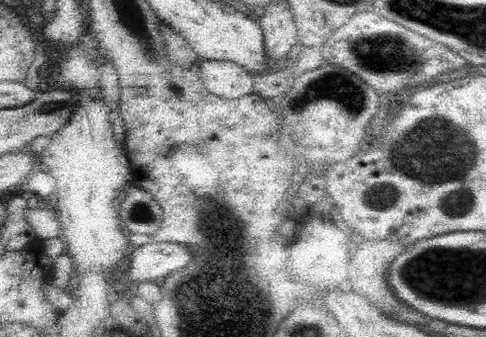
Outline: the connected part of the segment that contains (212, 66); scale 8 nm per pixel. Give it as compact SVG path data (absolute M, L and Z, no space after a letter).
M199 60L196 66L199 78L215 96L239 99L255 91L256 78L243 66L219 60Z

